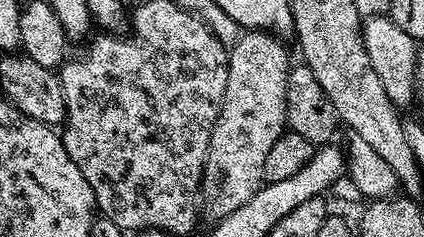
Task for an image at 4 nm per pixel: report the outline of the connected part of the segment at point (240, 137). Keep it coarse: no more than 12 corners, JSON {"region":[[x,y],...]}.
{"region":[[262,29],[227,57],[202,202],[241,209],[287,125],[293,60]]}

